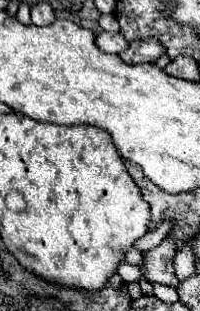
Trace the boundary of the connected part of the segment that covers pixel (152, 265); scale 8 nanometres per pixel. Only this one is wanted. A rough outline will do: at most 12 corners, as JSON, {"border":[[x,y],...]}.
{"border":[[173,239],[143,255],[141,279],[177,287]]}

